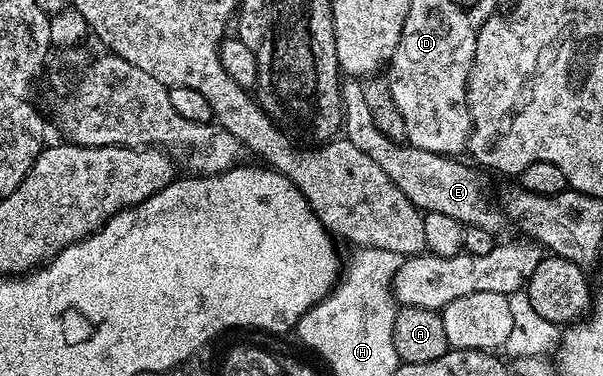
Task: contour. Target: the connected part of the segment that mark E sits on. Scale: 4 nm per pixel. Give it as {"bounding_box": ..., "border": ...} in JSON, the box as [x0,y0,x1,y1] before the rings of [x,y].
{"bounding_box":[340,76,508,235],"border":[[[352,76],[345,77],[340,84],[342,92],[342,130],[344,137],[360,148],[360,152],[368,152],[380,168],[408,196],[412,205],[419,210],[431,214],[444,212],[463,226],[479,226],[493,235],[499,233],[502,225],[507,225],[508,219],[499,203],[494,202],[490,190],[486,187],[487,175],[473,165],[465,166],[458,162],[457,157],[424,152],[420,148],[407,144],[402,140],[395,140],[378,133],[372,120],[372,111],[364,99],[362,82]]]}

